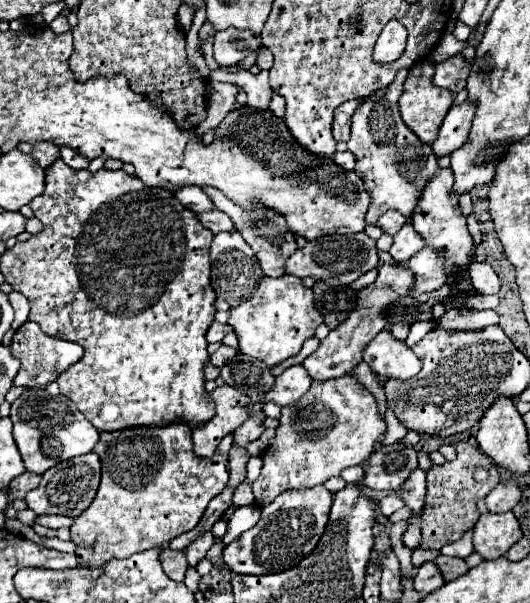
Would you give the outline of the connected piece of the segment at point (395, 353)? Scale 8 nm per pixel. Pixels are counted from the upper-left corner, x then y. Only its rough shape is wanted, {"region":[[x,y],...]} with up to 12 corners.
{"region":[[382,330],[364,362],[384,380],[408,380],[422,368],[416,354]]}

